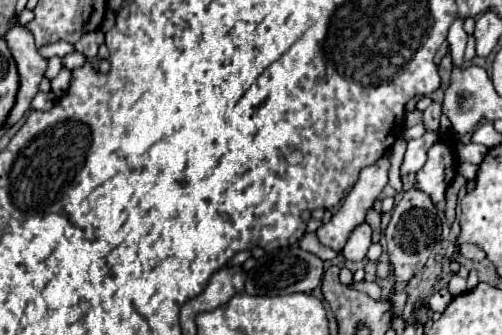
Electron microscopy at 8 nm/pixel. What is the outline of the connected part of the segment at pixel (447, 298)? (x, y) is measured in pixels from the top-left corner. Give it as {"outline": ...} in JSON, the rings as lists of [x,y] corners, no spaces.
{"outline":[[[439,289],[439,291],[435,291],[429,299],[427,299],[427,305],[433,309],[433,311],[439,311],[439,313],[443,313],[445,311],[445,307],[451,303],[451,293],[447,291],[447,289]]]}

